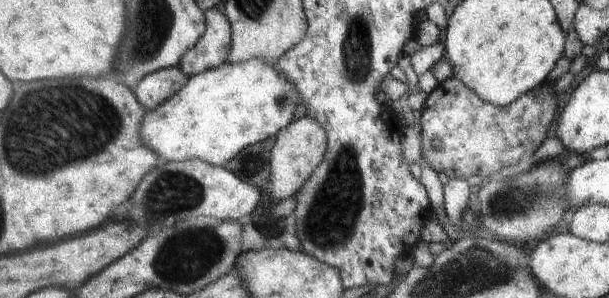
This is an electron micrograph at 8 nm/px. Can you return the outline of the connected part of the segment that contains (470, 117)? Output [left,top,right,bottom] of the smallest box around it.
[419,77,556,179]

